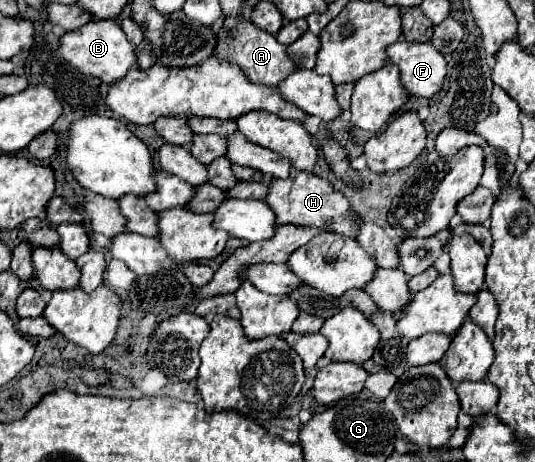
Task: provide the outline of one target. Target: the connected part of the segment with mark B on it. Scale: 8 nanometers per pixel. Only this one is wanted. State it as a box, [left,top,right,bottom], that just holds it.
[57,19,135,83]

